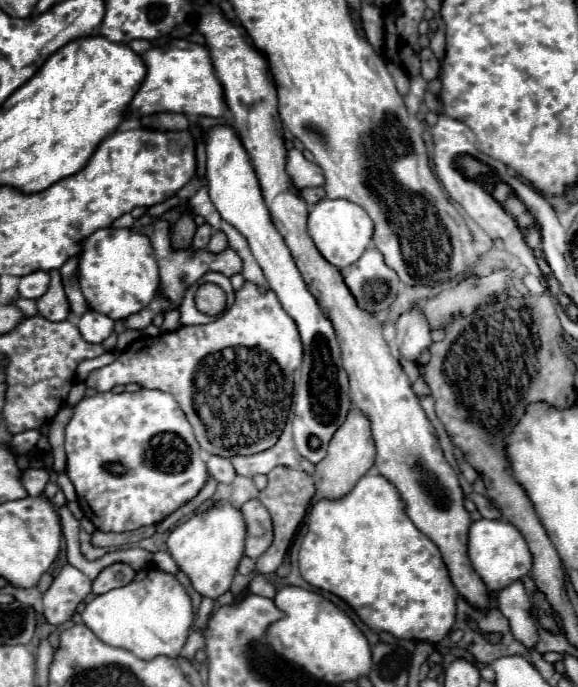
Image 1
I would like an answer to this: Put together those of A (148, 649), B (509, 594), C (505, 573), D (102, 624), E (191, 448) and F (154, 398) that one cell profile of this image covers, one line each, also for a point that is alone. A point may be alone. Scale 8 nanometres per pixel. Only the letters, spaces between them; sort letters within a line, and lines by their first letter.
A D
B
C
E F

